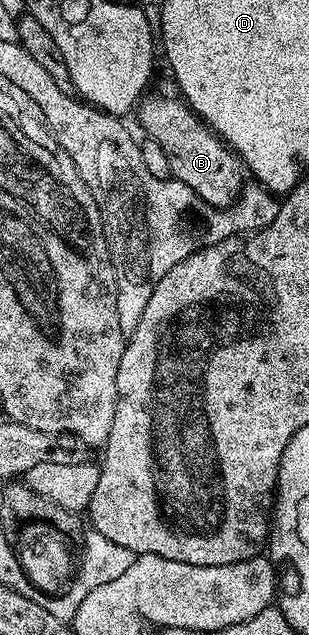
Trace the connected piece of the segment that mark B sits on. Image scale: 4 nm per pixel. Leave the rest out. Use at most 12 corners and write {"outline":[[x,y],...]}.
{"outline":[[145,96],[134,117],[166,169],[231,209],[246,173],[183,100]]}

